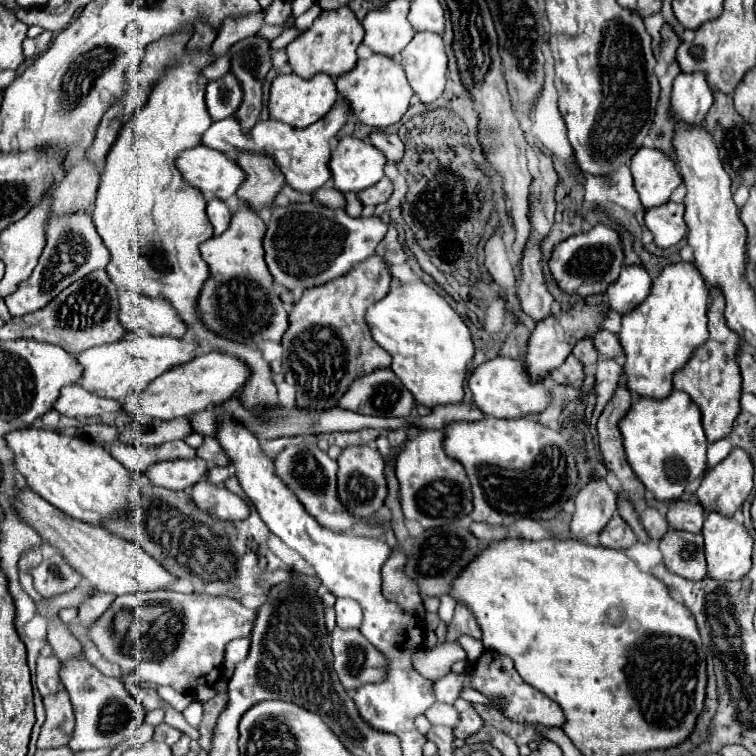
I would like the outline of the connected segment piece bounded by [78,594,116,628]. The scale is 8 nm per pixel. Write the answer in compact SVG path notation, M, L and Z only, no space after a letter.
M94 594L78 608L78 622L82 622L86 628L92 628L92 624L96 624L96 620L110 608L114 598L114 594Z

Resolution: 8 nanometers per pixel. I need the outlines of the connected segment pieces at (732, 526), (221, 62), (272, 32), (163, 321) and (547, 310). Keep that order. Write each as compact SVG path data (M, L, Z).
M710 512L706 516L702 536L704 536L704 550L706 550L706 562L708 562L708 576L716 580L738 580L738 576L748 574L752 564L750 554L752 554L754 540L744 528L744 524L736 522L734 518L722 516L720 512Z
M230 55L218 58L216 62L202 70L202 75L209 81L218 80L230 71Z
M290 16L290 18L288 18L284 24L280 24L280 26L271 26L265 23L261 27L261 31L258 31L257 34L272 41L274 38L278 37L283 30L286 30L288 26L294 26L294 16Z
M120 292L118 320L126 332L146 330L152 336L172 338L184 338L186 332L186 324L166 300L136 296L136 292Z
M534 232L530 236L530 242L524 250L522 256L522 280L518 284L518 296L520 296L520 306L522 310L534 320L534 322L542 322L548 316L552 316L552 306L554 306L554 298L550 296L550 292L546 290L544 284L544 276L542 276L542 266L540 266L540 250L538 250L538 242L534 242L532 246L532 238Z

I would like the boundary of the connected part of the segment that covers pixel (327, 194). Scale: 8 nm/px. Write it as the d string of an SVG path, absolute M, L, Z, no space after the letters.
M320 188L316 192L316 198L320 204L330 206L330 208L346 208L346 198L340 190L336 188Z

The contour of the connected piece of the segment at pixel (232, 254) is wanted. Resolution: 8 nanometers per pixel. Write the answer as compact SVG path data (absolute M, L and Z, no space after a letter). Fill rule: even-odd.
M244 202L242 208L234 212L230 228L224 234L200 244L202 260L210 266L210 278L204 284L198 306L202 320L214 334L246 346L256 346L266 340L280 342L288 328L288 314L282 308L272 274L264 262L264 232L264 220Z

